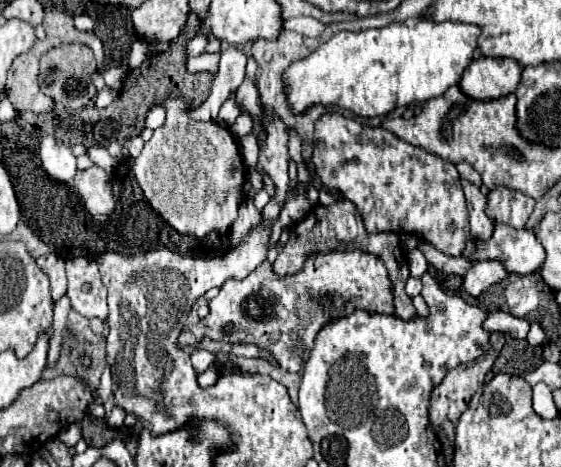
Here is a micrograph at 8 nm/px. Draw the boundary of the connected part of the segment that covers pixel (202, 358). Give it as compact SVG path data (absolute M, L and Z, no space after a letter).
M195 348L195 350L191 352L191 362L193 362L193 368L195 368L199 374L201 374L209 364L219 364L217 358L215 358L211 352L201 350L201 348Z

